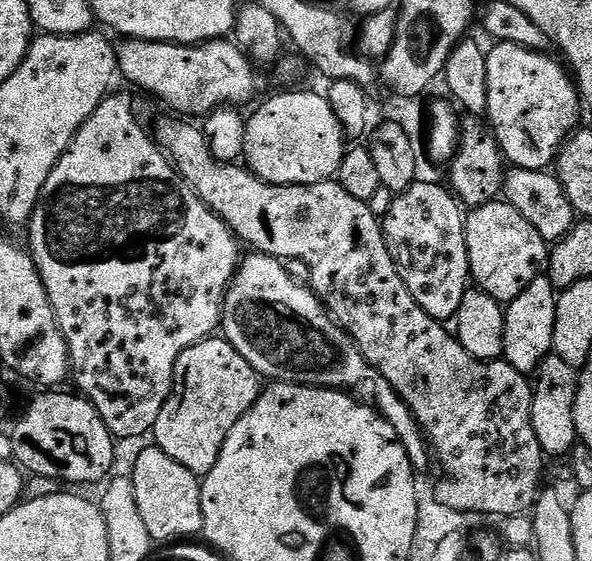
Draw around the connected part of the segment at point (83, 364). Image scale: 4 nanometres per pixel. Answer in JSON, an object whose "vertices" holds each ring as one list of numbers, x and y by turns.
{"vertices":[[108,95,97,106,97,110,79,128,79,133,72,138,65,154,53,166,53,174,45,182,39,195,39,201,29,221,31,244,29,251,35,260,35,269,41,274,41,282,49,294,49,302,55,311,61,334,67,343,71,359,70,379,75,379,78,395,87,399,99,412,105,426,115,438,146,437,154,429,157,418,161,418,161,406,171,393,173,370,177,358,189,350,189,346,200,344,202,340,214,337,223,319,223,297,241,259,240,241,230,226,210,208,192,188,183,181,179,171,167,158,166,152,155,142,154,135,143,129,139,116,135,113,135,104,127,96]]}

